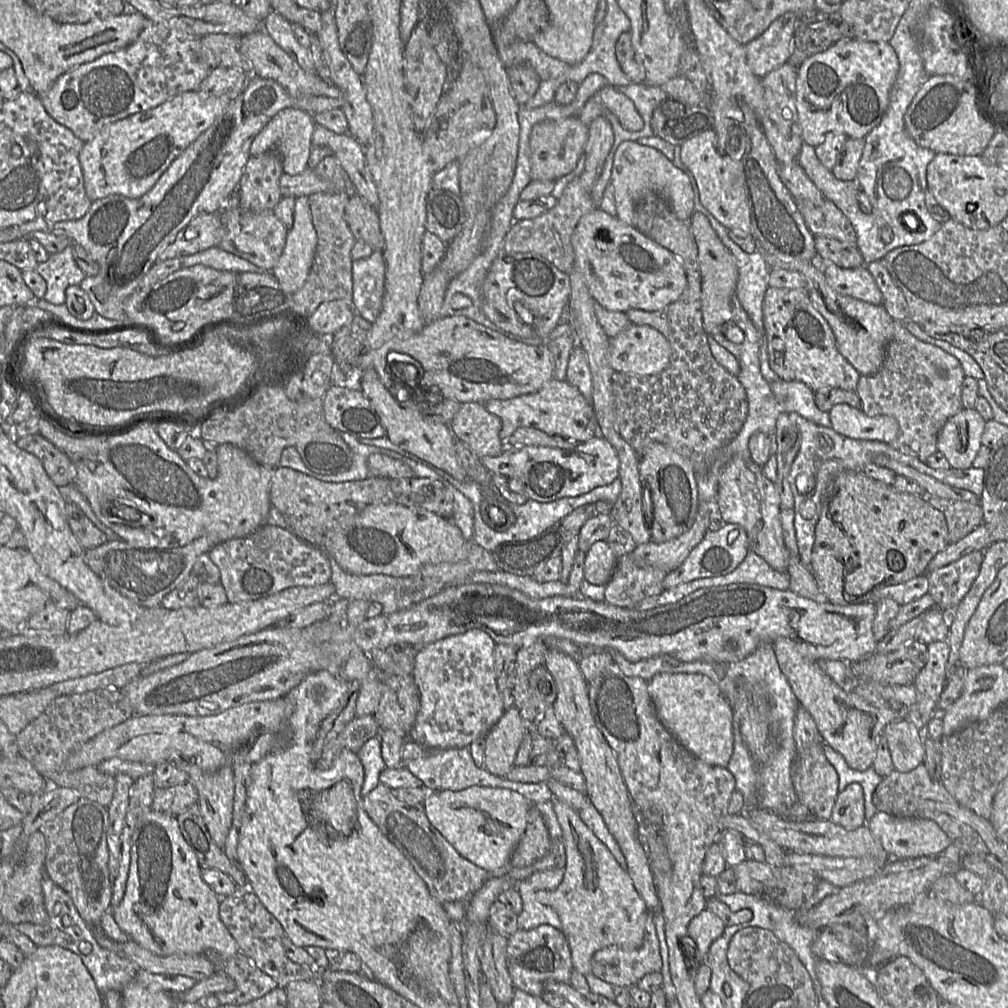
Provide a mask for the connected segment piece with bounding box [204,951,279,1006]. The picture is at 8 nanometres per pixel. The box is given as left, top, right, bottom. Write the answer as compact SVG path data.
M206 951L204 955L216 967L216 974L226 974L236 983L234 991L215 994L221 1005L244 1005L263 997L268 992L279 987L270 976L259 970L241 951L231 957L223 957L215 951Z

